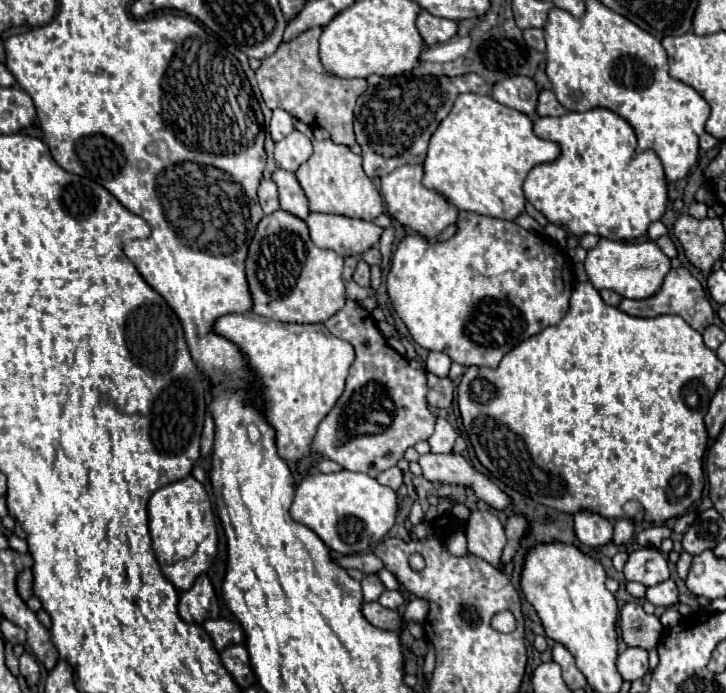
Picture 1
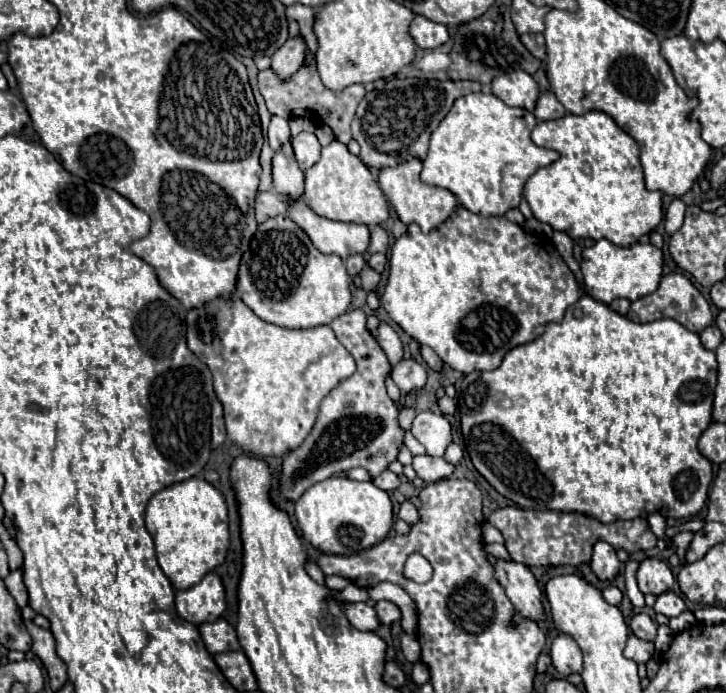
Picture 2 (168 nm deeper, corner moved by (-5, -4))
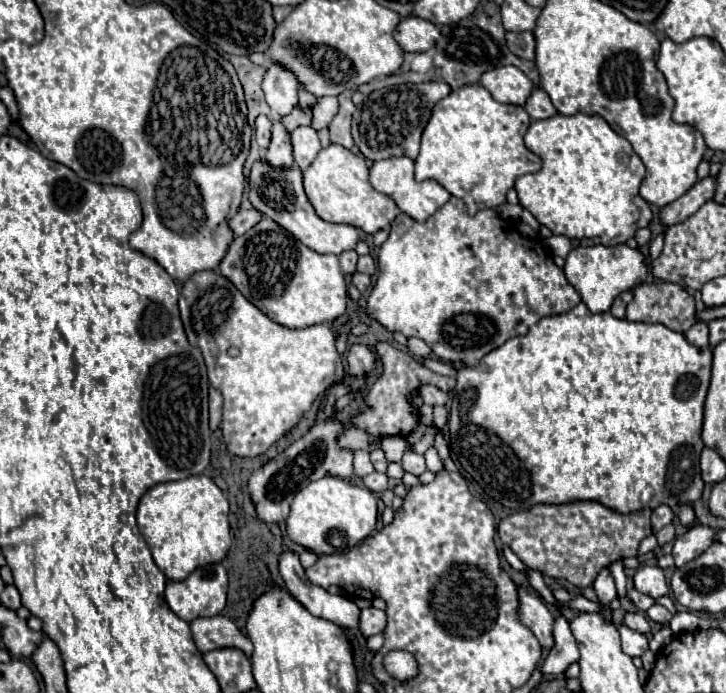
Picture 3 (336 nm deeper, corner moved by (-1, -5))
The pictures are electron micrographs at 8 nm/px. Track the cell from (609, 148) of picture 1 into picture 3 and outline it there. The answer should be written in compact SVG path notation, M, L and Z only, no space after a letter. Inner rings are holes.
M555 114L547 120L533 120L525 134L525 146L541 158L543 166L539 172L525 174L515 180L519 204L527 208L537 218L537 222L547 226L553 234L563 234L571 240L591 238L595 244L617 246L633 238L639 228L649 226L653 214L649 204L639 196L639 186L645 178L645 166L633 152L631 144L613 132L603 118L587 114Z

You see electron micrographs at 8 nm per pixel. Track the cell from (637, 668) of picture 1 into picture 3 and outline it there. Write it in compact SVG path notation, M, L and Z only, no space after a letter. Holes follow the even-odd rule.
M621 624L619 628L619 636L621 636L621 644L623 644L623 652L629 656L643 656L643 652L649 648L647 636L641 632L635 632L631 628L627 628L625 624Z

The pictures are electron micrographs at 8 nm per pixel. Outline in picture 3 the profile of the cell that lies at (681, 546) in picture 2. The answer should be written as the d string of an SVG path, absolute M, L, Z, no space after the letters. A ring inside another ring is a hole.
M686 504L680 506L678 517L680 522L687 527L693 526L696 520L693 508Z

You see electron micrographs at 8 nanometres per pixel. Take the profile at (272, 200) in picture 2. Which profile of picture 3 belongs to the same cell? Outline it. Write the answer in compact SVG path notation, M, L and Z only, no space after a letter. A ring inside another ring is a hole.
M255 208L251 210L239 210L231 220L229 220L229 228L233 232L233 238L245 234L251 226L255 226L259 220L263 218L263 214L259 214Z

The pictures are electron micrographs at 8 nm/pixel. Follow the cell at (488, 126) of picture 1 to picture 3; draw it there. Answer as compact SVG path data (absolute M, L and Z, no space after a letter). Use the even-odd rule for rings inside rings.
M481 84L459 86L433 106L431 118L421 136L421 152L415 160L415 180L421 182L435 178L449 194L467 202L469 214L477 214L483 208L497 208L505 202L505 194L509 188L513 188L515 178L541 170L539 156L529 152L523 144L523 136L529 124L531 118L523 106L501 104L493 100L493 96Z

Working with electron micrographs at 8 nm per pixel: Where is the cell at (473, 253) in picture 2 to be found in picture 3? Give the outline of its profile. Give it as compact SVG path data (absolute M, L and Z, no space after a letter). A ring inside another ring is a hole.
M455 196L427 222L417 222L401 212L391 222L389 238L379 248L377 266L379 276L367 298L365 312L389 332L425 340L439 360L449 364L463 360L469 368L477 366L485 354L503 346L509 338L527 334L529 326L541 318L563 314L581 302L577 290L567 284L563 270L555 266L543 242L519 234L495 210L481 210L469 216L465 202Z

